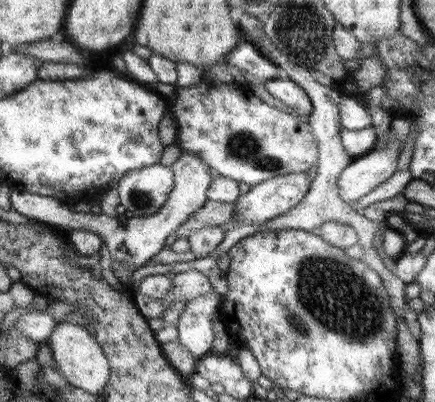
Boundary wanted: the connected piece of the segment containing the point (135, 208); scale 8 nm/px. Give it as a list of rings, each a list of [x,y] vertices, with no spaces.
[[[159,164],[129,171],[118,180],[118,192],[120,204],[126,208],[128,215],[144,217],[155,214],[161,210],[166,198],[174,187],[174,172],[171,167]]]

